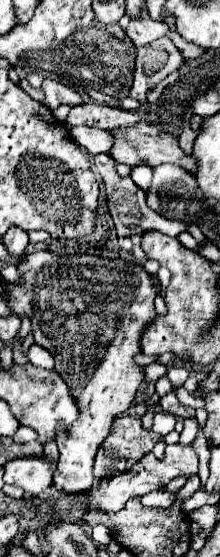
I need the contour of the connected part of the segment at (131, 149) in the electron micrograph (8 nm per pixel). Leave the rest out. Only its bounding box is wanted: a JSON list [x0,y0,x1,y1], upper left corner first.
[109,120,195,174]

